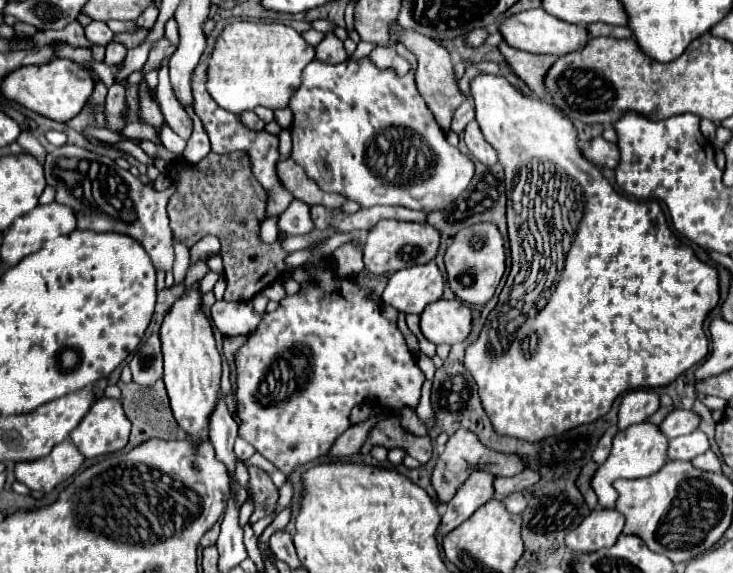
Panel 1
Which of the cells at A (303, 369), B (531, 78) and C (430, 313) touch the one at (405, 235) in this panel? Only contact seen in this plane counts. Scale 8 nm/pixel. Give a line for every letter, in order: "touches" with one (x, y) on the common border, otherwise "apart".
A: touches (373, 271)
B: apart
C: apart

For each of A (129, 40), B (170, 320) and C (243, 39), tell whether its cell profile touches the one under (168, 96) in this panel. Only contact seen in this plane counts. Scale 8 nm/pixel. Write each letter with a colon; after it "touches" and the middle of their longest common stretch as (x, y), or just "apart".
A: apart
B: apart
C: apart

